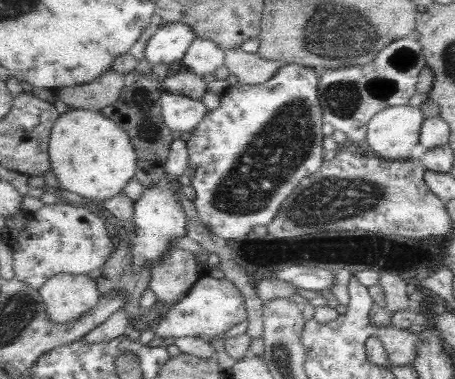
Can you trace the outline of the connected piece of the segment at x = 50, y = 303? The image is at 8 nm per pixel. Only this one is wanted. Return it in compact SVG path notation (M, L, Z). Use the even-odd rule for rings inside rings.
M58 274L41 288L40 294L49 317L57 323L72 323L100 303L97 281L86 274Z

